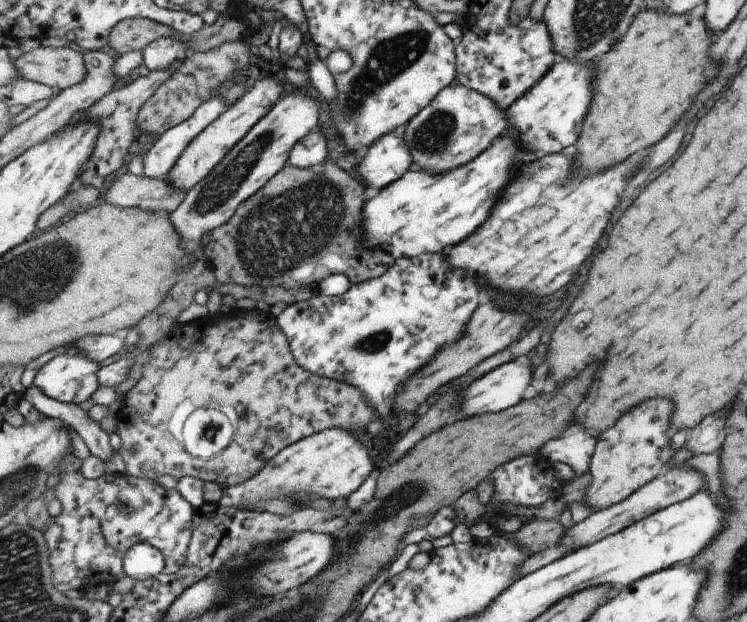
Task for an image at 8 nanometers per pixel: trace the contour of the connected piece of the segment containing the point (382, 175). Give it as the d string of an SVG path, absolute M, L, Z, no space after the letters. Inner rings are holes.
M401 129L385 135L367 148L362 153L358 170L369 190L376 193L414 169L413 162L404 139L404 129Z

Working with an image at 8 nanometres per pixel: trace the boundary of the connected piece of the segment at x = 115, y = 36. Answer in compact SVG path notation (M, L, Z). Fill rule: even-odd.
M135 17L122 20L112 30L110 44L117 54L141 50L142 52L160 38L171 37L176 29L147 17Z

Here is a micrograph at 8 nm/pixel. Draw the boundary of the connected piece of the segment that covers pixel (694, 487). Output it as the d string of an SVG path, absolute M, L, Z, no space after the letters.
M681 468L664 472L661 476L647 483L639 491L633 493L628 499L622 500L619 504L603 509L602 511L592 512L586 519L575 523L571 528L566 530L566 535L559 540L558 546L568 547L573 551L581 550L602 541L608 536L617 534L628 526L655 514L661 508L667 508L671 504L684 501L697 494L703 488L705 479L701 476L703 472L693 470L693 468Z

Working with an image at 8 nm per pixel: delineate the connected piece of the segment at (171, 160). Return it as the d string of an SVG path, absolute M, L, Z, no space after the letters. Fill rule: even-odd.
M220 92L216 97L204 102L191 118L161 135L150 150L142 155L144 176L165 179L196 136L215 123L228 108L225 92Z

